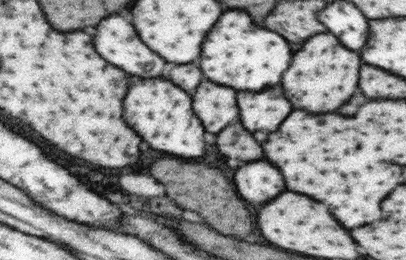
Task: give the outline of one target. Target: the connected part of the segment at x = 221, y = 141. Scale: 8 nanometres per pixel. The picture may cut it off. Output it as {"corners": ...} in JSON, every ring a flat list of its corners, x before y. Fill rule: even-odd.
{"corners":[[239,123,231,125,231,129,223,129,223,133,217,133,215,143,219,153,223,153,229,159,239,159,245,163,263,159,261,147,251,139,251,135]]}

